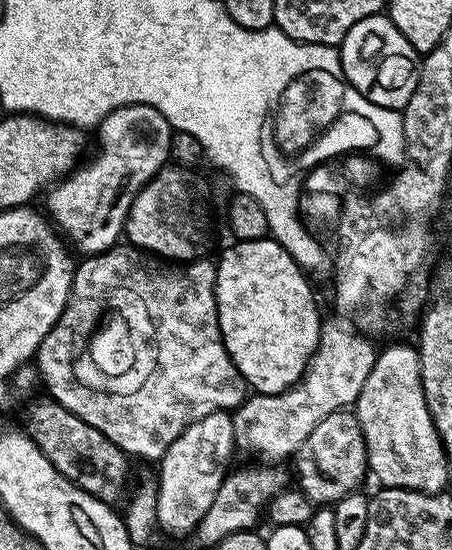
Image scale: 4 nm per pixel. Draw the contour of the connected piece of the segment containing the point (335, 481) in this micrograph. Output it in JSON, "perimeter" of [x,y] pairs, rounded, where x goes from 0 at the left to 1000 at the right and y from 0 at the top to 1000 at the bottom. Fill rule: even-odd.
{"perimeter":[[[779,744],[743,745],[732,756],[715,756],[706,771],[697,771],[688,793],[662,807],[644,842],[657,853],[653,876],[668,898],[684,904],[695,916],[741,916],[752,905],[765,905],[792,889],[790,884],[812,869],[816,831],[808,820],[808,802],[799,773]]]}

